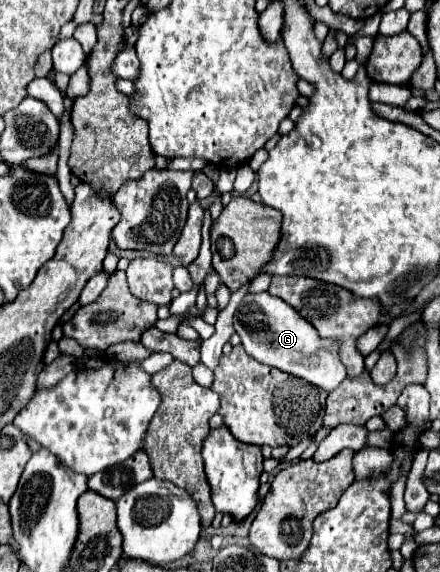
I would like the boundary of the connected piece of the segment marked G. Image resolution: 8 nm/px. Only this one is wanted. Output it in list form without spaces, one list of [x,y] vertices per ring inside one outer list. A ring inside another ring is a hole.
[[[268,293],[246,295],[234,315],[234,329],[240,335],[246,353],[268,367],[276,367],[326,391],[334,391],[346,379],[346,369],[338,353],[338,341],[320,337],[310,321],[278,297]]]

